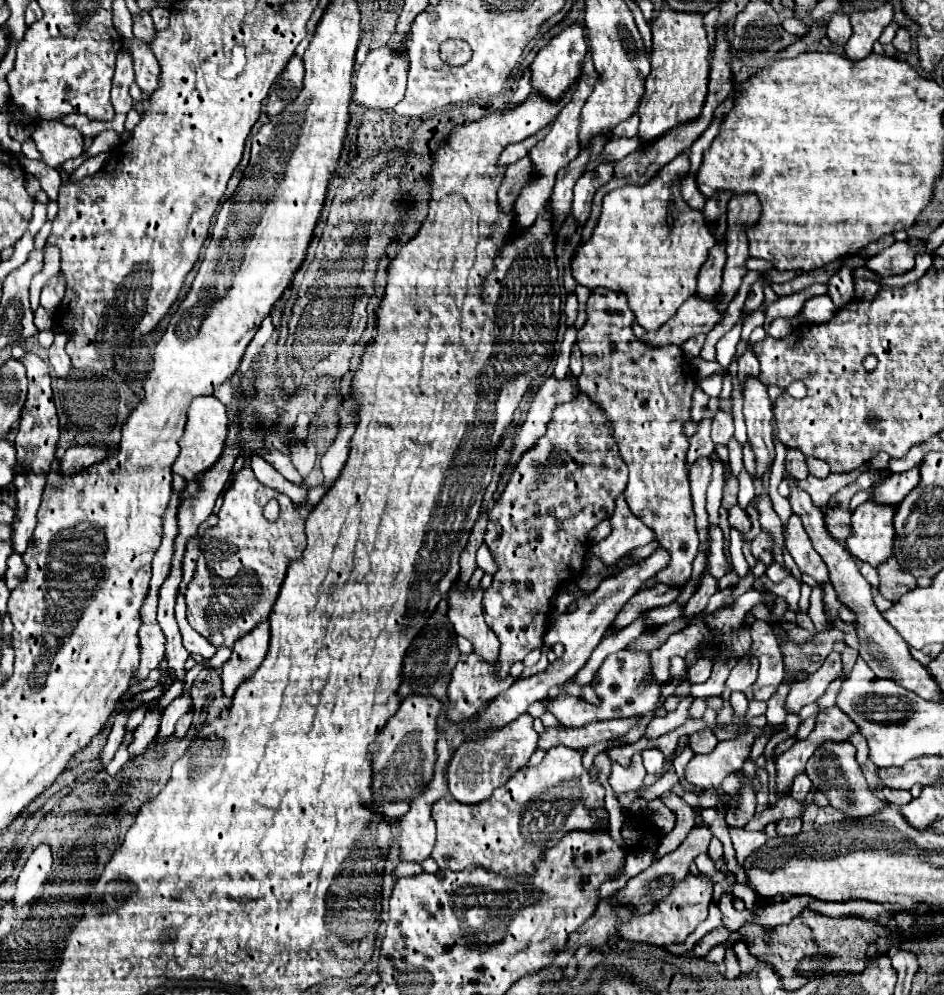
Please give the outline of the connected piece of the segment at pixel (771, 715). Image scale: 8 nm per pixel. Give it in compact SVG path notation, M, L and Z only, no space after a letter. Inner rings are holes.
M799 672L798 678L794 683L783 683L783 685L779 685L777 693L767 701L767 713L765 713L767 723L779 725L779 723L785 721L785 717L787 717L787 713L785 713L785 697L789 695L789 689L791 689L793 684L797 684L804 680L805 676L804 672Z

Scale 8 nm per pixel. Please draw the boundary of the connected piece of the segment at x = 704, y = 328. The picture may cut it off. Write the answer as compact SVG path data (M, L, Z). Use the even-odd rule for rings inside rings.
M693 295L681 305L681 309L677 309L675 317L671 317L661 329L641 337L641 341L649 345L683 345L697 333L709 333L721 319L717 305L717 297L701 299L701 295Z

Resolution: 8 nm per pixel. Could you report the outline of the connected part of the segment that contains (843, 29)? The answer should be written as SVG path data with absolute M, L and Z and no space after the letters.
M835 13L827 25L827 37L837 45L845 45L851 37L851 23L847 13Z

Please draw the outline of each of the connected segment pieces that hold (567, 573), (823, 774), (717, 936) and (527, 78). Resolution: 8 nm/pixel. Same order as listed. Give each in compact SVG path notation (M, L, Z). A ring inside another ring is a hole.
M579 393L569 403L557 405L545 437L513 465L507 485L507 493L503 489L501 497L493 503L491 513L487 513L485 533L485 545L499 567L483 597L485 621L489 621L489 627L495 629L501 641L499 667L487 665L475 653L459 657L447 689L447 717L453 723L473 717L483 703L509 689L515 681L509 675L511 663L523 661L527 653L543 645L551 613L549 603L557 593L557 587L575 581L581 575L585 553L589 549L587 533L611 517L615 497L627 485L627 465L611 435L611 425L605 421L605 411L593 403L591 397L585 397L585 393ZM553 453L561 455L559 463L563 465L563 473L539 471L541 465L551 461Z
M851 743L823 745L821 749L817 749L817 753L813 753L813 757L807 761L807 775L813 787L827 793L831 805L843 811L847 817L869 817L885 805L885 801L869 791L869 785L861 775L861 767L855 761L855 747Z
M724 926L715 929L715 931L711 931L711 933L707 933L707 935L695 945L695 949L691 951L691 955L693 955L693 953L697 953L697 955L707 955L713 947L724 943L730 935L731 933Z
M526 68L523 75L518 81L517 90L510 101L508 107L515 107L519 103L525 101L525 99L529 96L530 92L532 91L531 85L531 71L530 68Z

